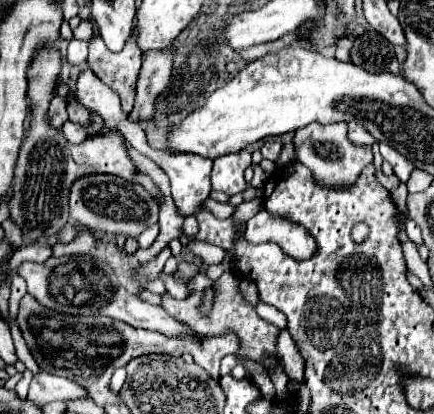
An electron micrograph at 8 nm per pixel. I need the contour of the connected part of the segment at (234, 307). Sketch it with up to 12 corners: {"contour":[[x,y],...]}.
{"contour":[[225,271],[213,287],[213,309],[199,297],[163,295],[163,307],[197,333],[233,329],[239,359],[277,359],[279,329],[263,321]]}

